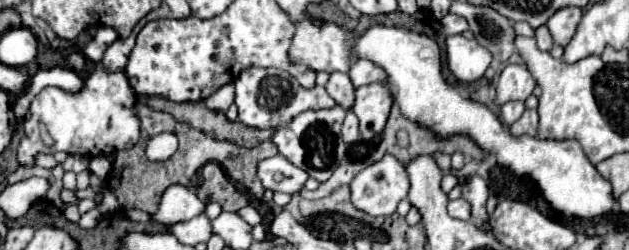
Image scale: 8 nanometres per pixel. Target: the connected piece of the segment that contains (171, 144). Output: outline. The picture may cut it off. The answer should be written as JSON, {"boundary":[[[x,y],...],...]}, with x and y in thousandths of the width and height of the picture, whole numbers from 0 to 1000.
{"boundary":[[[259,528],[237,556],[231,588],[231,620],[240,644],[266,644],[283,592],[283,552],[278,536]]]}

